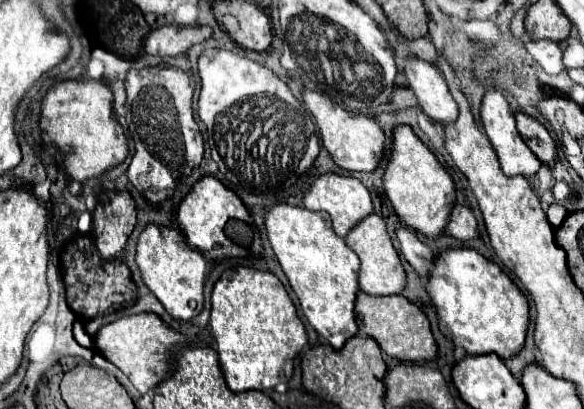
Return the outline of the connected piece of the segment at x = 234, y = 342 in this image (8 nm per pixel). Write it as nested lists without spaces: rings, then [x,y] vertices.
[[[250,267],[228,269],[214,285],[210,327],[218,343],[226,383],[232,391],[268,391],[278,383],[288,383],[294,373],[294,361],[308,341],[306,329],[280,279]]]

